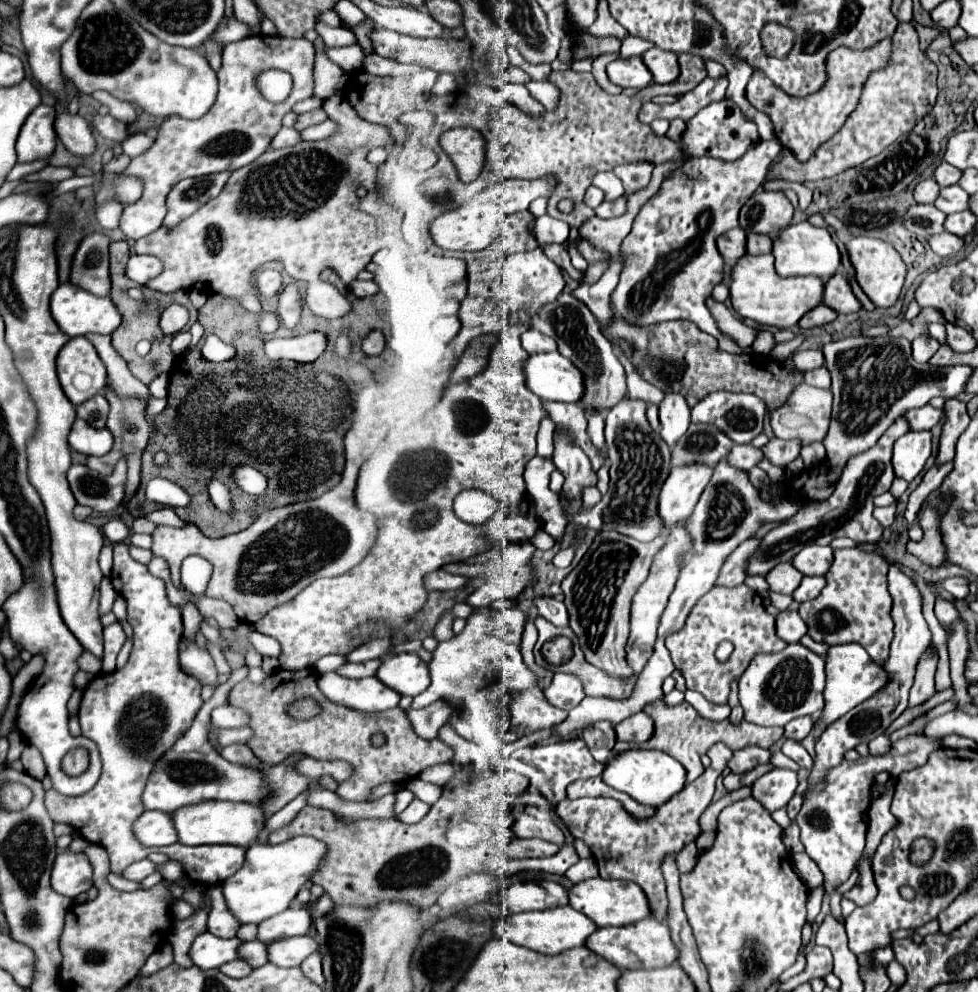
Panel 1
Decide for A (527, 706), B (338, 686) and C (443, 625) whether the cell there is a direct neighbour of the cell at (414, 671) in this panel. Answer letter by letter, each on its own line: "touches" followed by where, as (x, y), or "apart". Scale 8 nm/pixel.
A: touches (428, 684)
B: touches (388, 686)
C: apart

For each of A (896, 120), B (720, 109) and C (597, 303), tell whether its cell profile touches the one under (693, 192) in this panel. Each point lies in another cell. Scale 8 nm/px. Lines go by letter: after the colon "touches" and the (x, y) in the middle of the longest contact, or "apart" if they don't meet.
A: touches (767, 170)
B: touches (723, 159)
C: touches (617, 283)

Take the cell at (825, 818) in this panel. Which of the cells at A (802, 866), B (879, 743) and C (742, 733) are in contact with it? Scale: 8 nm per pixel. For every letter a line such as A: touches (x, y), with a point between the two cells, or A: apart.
A: touches (816, 864)
B: touches (883, 754)
C: apart

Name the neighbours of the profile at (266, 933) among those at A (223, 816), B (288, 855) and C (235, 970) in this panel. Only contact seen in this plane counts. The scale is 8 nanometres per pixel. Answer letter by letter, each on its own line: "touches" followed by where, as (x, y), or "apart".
A: apart
B: touches (273, 915)
C: apart

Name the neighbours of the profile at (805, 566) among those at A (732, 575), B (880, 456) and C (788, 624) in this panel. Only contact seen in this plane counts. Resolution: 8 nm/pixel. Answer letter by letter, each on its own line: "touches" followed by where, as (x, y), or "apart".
A: apart
B: touches (807, 545)
C: apart

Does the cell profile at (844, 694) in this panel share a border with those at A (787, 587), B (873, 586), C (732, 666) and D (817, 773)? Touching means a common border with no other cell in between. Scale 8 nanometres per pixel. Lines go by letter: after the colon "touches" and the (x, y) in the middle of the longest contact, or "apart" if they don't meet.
A: apart
B: touches (862, 647)
C: apart
D: touches (857, 703)

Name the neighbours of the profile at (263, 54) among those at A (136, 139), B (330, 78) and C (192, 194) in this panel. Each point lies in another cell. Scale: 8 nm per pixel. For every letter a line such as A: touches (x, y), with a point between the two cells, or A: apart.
A: touches (145, 151)
B: touches (313, 69)
C: touches (185, 179)

